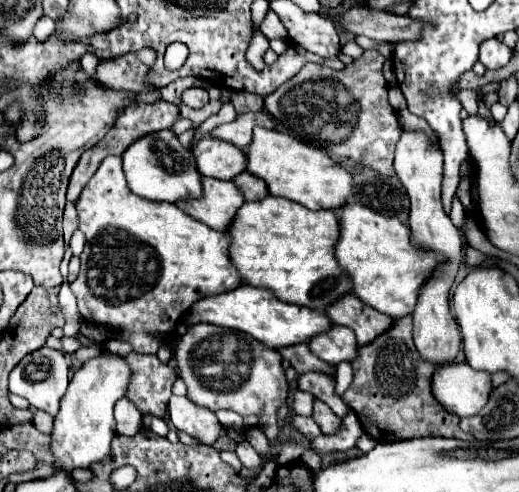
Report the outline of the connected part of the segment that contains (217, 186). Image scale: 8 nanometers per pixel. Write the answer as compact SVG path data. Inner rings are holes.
M203 177L205 197L201 201L181 201L181 209L193 219L209 225L215 231L227 231L237 209L245 203L243 193L233 181Z

